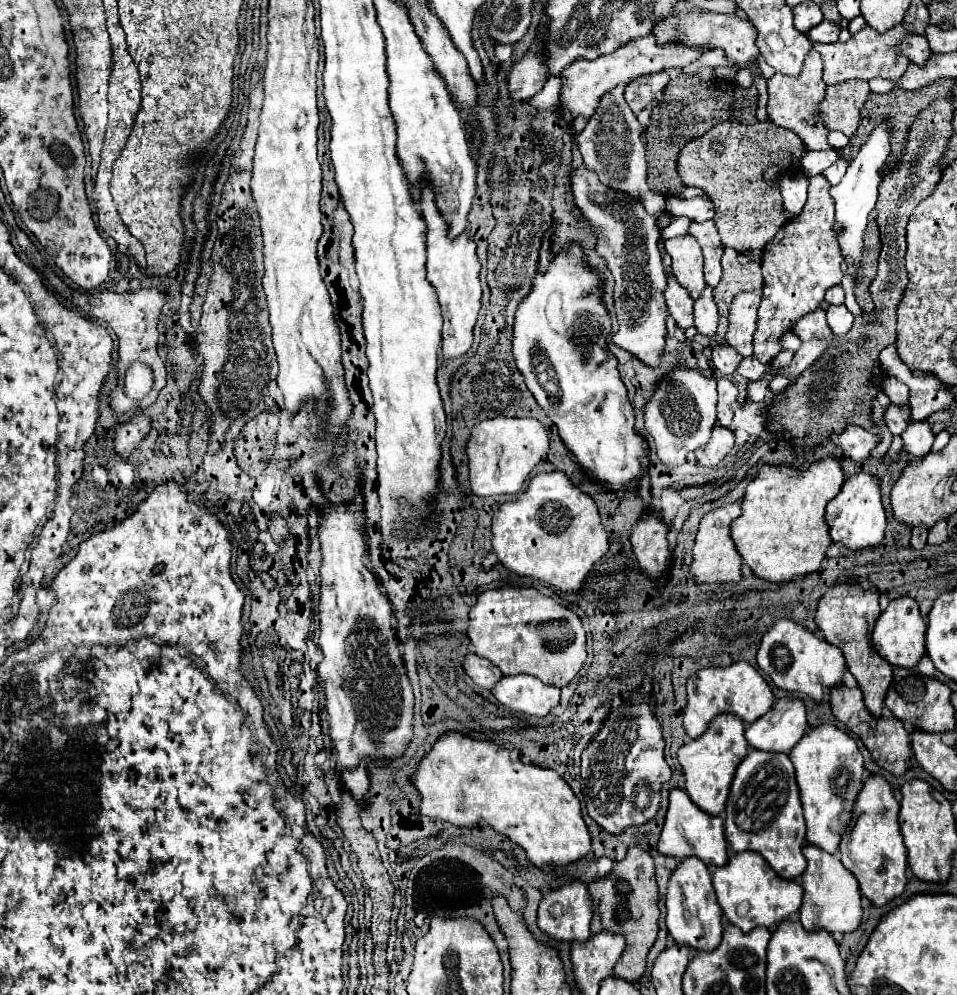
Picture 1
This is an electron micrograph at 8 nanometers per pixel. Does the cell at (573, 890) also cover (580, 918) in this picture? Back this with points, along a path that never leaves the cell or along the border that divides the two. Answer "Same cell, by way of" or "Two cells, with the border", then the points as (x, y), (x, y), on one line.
Same cell, by way of (581, 895)

